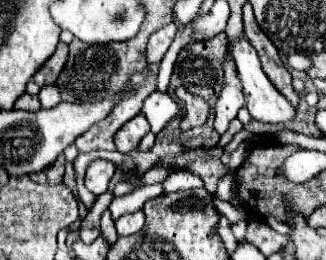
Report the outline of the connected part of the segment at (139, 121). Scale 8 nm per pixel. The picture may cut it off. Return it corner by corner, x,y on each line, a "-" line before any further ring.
139,114
133,120
129,120
117,134
115,134
115,146
119,152
129,154
135,150
141,142
141,138
149,132
149,122
145,122
145,116

